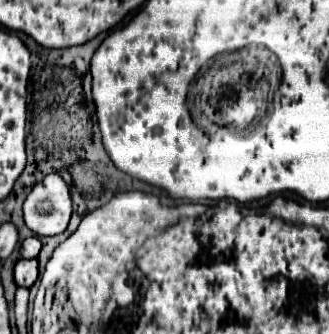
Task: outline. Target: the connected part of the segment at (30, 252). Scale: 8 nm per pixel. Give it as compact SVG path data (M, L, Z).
M35 236L25 238L23 244L21 244L21 258L37 258L39 250L41 250L39 238L35 238Z

